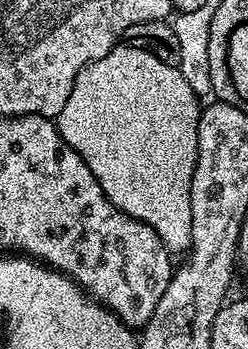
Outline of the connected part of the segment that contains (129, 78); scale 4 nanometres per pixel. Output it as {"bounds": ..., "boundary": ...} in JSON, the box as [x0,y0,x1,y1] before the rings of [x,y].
{"bounds":[55,45,202,253],"boundary":[[[118,45],[82,69],[71,89],[71,97],[67,97],[67,105],[63,105],[63,109],[57,114],[55,120],[57,131],[63,137],[63,141],[67,141],[67,145],[71,145],[75,149],[75,153],[79,153],[79,157],[83,157],[83,161],[87,161],[87,167],[91,169],[91,173],[95,173],[95,181],[99,181],[99,185],[111,201],[111,205],[115,205],[123,214],[151,225],[155,229],[155,233],[159,233],[159,237],[165,242],[165,247],[171,253],[188,252],[191,246],[191,181],[197,165],[197,126],[201,109],[202,104],[199,102],[198,95],[192,91],[191,86],[187,85],[187,81],[181,76],[179,67],[167,65],[163,61],[159,61],[159,57],[151,57],[151,53],[147,53],[143,49]]]}

